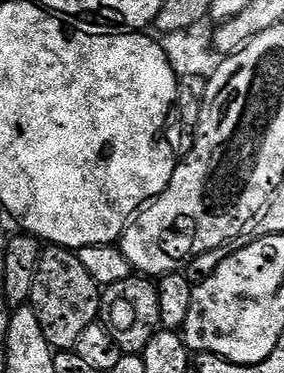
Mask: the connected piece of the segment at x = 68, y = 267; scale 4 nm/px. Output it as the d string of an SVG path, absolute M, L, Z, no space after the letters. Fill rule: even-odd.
M46 246L39 256L33 276L33 312L39 317L43 337L49 346L61 353L74 350L83 337L87 325L98 322L103 311L103 291L83 269L83 261L72 250L63 247Z

